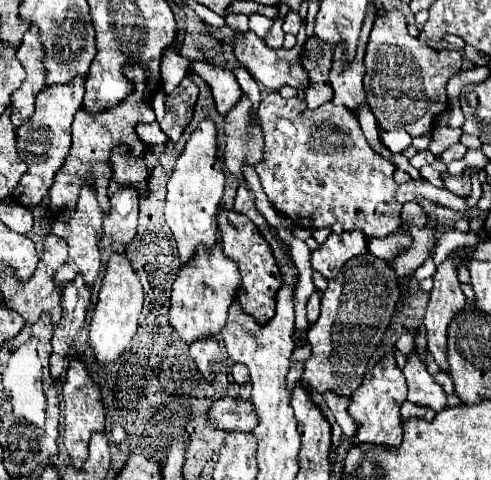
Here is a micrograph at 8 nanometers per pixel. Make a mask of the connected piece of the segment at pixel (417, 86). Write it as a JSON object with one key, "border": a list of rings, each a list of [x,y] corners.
{"border":[[[390,10],[384,16],[376,16],[374,28],[370,32],[370,42],[366,48],[366,76],[364,76],[364,88],[368,94],[368,106],[372,108],[380,128],[384,130],[406,130],[410,136],[422,136],[426,134],[434,120],[448,110],[448,98],[446,98],[446,82],[460,72],[462,68],[462,54],[456,50],[434,50],[420,42],[418,38],[408,34],[406,28],[406,16],[402,10]]]}

